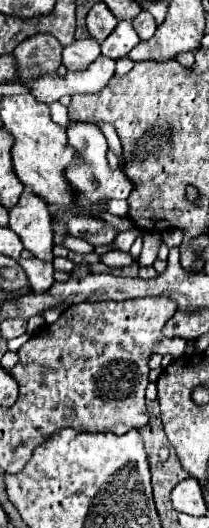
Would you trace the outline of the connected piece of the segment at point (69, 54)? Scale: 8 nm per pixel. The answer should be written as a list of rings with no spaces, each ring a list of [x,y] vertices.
[[[95,38],[87,40],[75,40],[73,44],[63,48],[63,64],[67,70],[85,70],[95,58],[101,54],[99,44]]]

